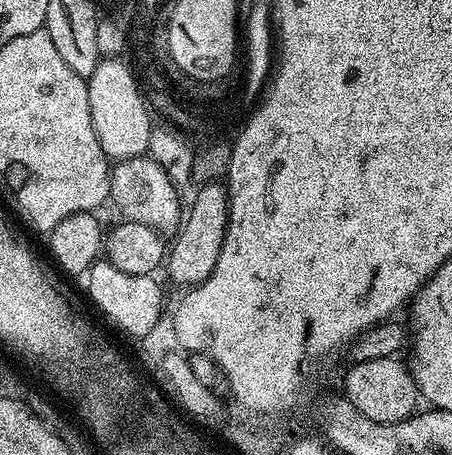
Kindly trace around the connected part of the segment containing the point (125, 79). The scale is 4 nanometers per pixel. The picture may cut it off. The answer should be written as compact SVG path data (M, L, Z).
M102 59L94 67L92 76L87 78L90 119L94 123L96 138L105 157L113 162L143 157L149 152L154 128L153 114L146 104L145 94L140 94L140 89L136 86L135 76L137 74L127 60Z

